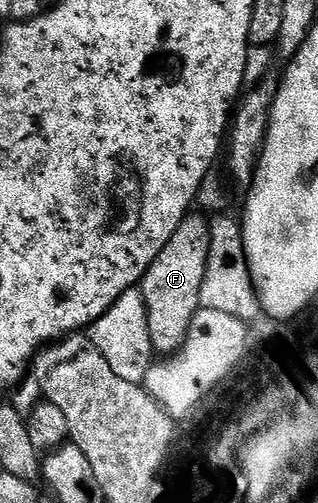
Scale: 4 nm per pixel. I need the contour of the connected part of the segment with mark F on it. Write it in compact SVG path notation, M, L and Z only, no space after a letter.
M196 213L188 214L174 229L174 237L166 241L166 249L158 253L150 269L138 286L144 294L148 314L148 328L153 352L157 356L172 356L187 339L191 319L201 308L199 290L206 274L207 258L210 254L211 229L209 220Z

